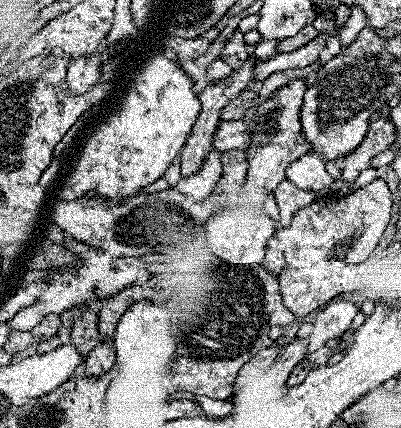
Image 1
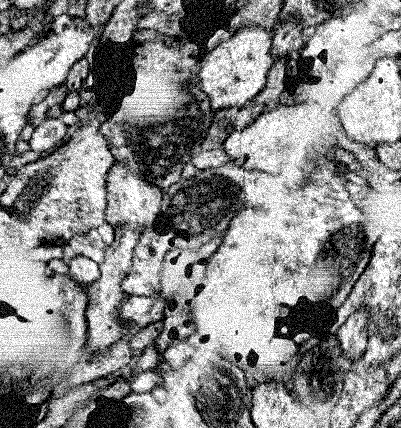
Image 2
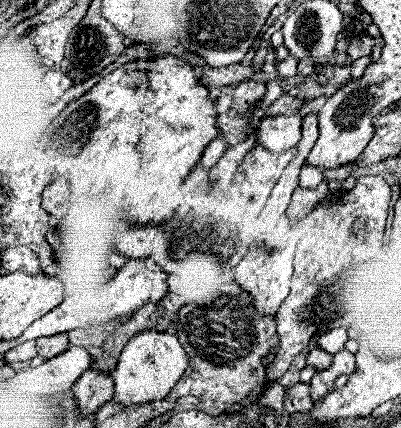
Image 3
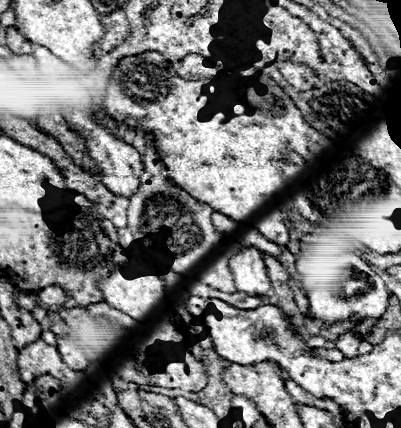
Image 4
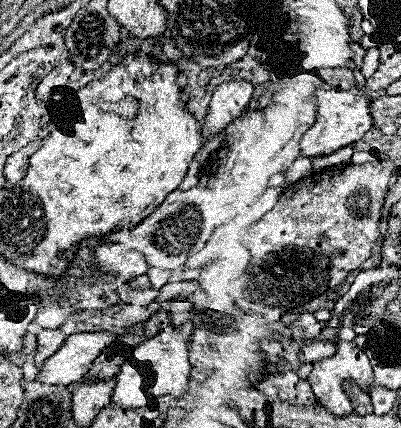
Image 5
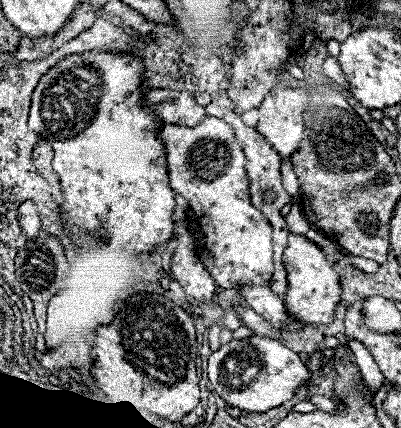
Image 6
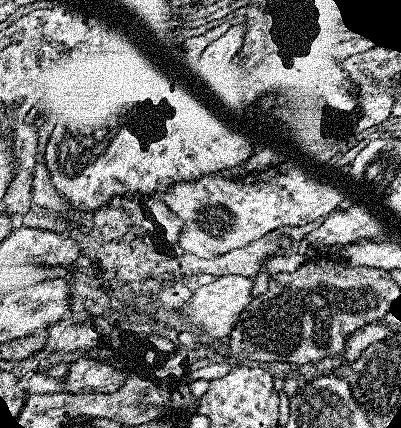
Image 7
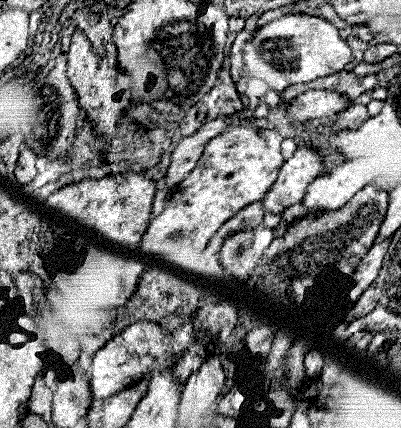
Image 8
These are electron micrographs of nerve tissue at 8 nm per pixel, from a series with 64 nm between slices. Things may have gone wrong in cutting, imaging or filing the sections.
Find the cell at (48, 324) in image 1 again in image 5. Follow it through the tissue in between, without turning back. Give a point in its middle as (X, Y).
(48, 340)

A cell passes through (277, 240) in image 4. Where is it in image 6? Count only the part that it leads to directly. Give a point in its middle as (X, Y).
(185, 267)

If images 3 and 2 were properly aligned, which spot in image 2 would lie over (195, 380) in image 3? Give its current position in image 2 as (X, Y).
(182, 64)

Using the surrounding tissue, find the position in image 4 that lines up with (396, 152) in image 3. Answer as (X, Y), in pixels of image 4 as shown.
(235, 394)

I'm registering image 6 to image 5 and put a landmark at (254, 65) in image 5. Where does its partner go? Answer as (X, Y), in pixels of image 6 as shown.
(204, 324)

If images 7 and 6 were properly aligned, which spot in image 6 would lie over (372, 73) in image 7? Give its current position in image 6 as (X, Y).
(171, 427)

